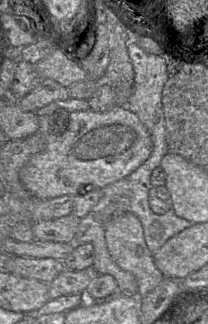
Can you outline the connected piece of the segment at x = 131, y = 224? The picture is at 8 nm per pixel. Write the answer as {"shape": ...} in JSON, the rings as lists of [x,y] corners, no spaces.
{"shape":[[[127,211],[110,220],[105,228],[105,239],[108,251],[118,266],[136,278],[139,299],[145,297],[164,279],[163,273],[156,266],[154,256],[145,242],[142,223],[133,212]]]}

